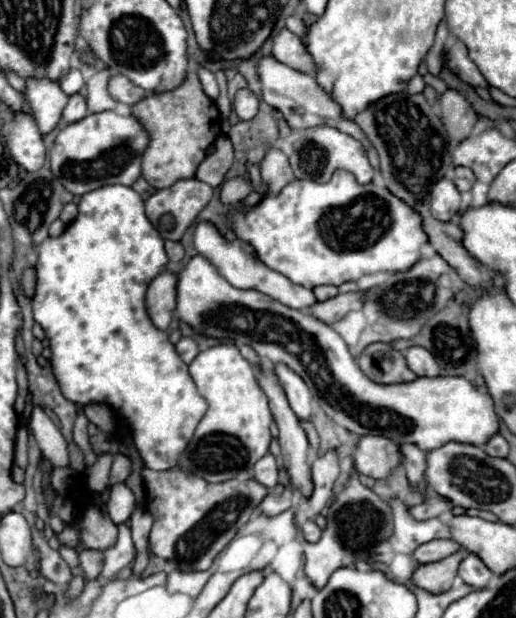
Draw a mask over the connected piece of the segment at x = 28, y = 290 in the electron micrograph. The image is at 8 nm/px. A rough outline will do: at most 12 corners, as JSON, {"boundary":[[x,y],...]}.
{"boundary":[[35,269],[23,271],[23,293],[33,297],[35,293]]}

